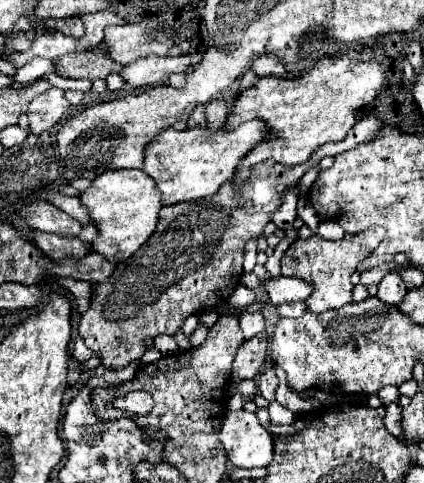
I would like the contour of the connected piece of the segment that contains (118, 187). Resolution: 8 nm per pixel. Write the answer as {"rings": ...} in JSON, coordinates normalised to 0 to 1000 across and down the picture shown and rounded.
{"rings":[[[259,352],[236,360],[198,398],[189,398],[189,418],[208,431],[212,460],[231,472],[231,493],[212,513],[269,547],[307,534],[358,489],[382,431],[363,373],[335,352]]]}

